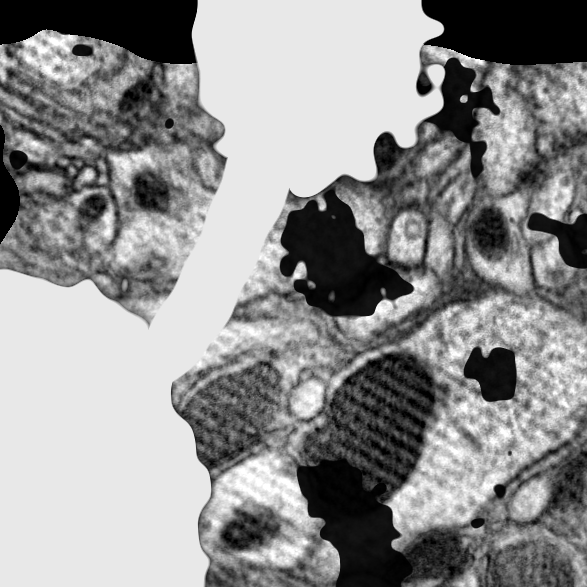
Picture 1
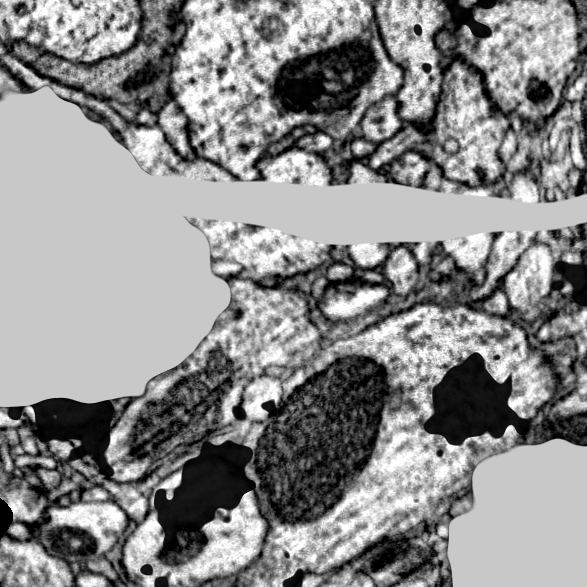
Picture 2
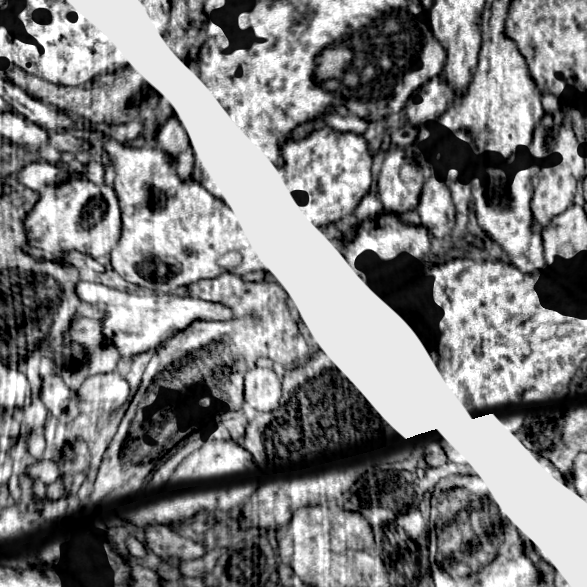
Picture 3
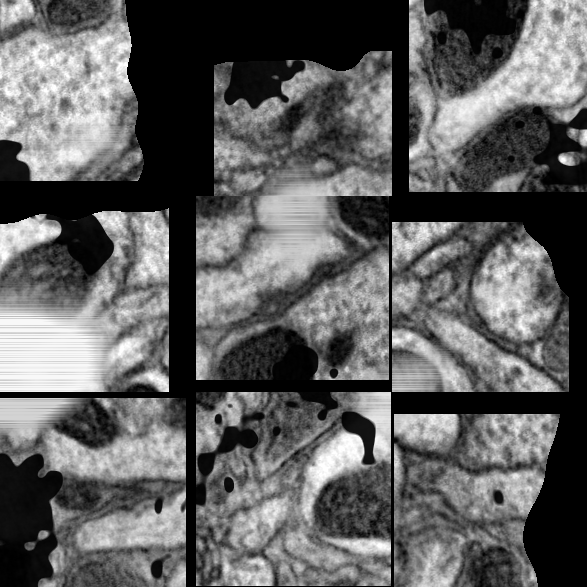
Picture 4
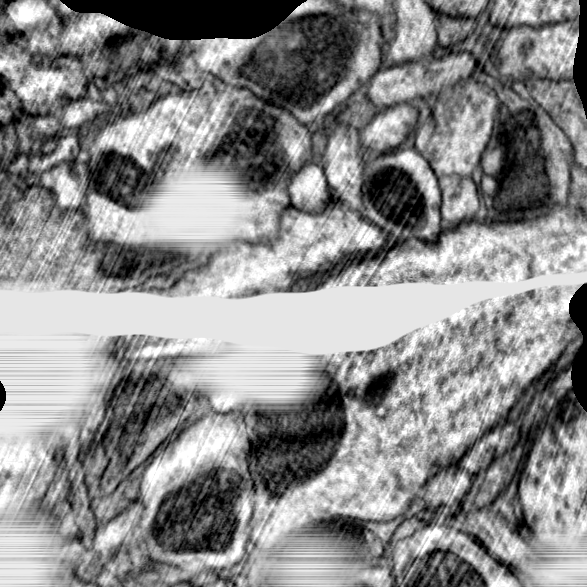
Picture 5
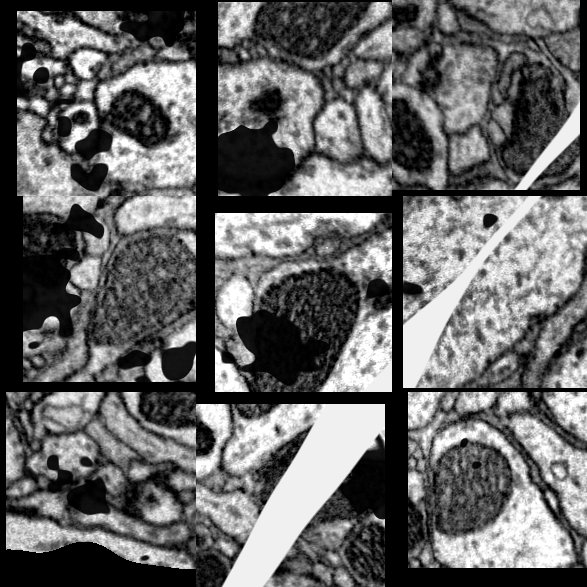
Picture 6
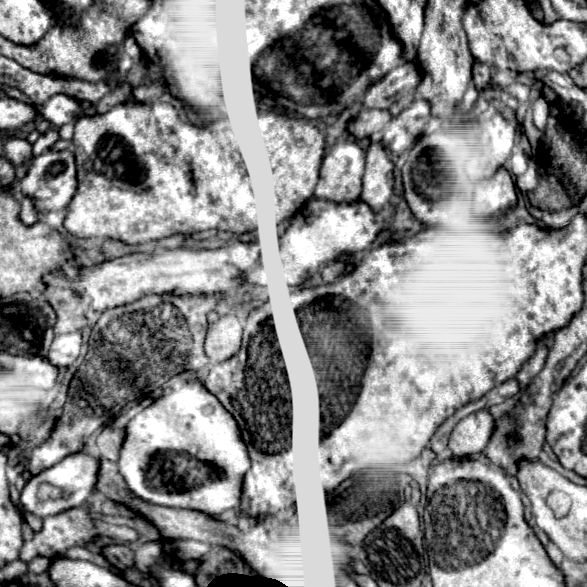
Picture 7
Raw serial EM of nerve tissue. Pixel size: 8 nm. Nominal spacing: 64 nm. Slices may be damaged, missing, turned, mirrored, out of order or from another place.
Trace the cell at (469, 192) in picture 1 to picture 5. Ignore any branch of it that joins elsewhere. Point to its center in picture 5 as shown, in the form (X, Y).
(389, 130)

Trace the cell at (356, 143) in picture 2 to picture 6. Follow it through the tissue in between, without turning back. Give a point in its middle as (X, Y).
(360, 72)

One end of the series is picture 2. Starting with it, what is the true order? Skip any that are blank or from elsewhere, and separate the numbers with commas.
2, 3, 1, 7, 6, 4, 5

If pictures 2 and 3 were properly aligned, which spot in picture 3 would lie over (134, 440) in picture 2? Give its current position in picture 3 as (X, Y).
(140, 427)

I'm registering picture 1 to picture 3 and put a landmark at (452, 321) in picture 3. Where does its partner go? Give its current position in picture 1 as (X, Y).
(448, 363)

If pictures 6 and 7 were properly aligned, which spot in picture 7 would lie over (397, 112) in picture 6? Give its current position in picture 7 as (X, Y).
(431, 157)

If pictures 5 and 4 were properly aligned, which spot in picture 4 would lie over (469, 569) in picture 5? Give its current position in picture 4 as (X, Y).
(422, 364)

